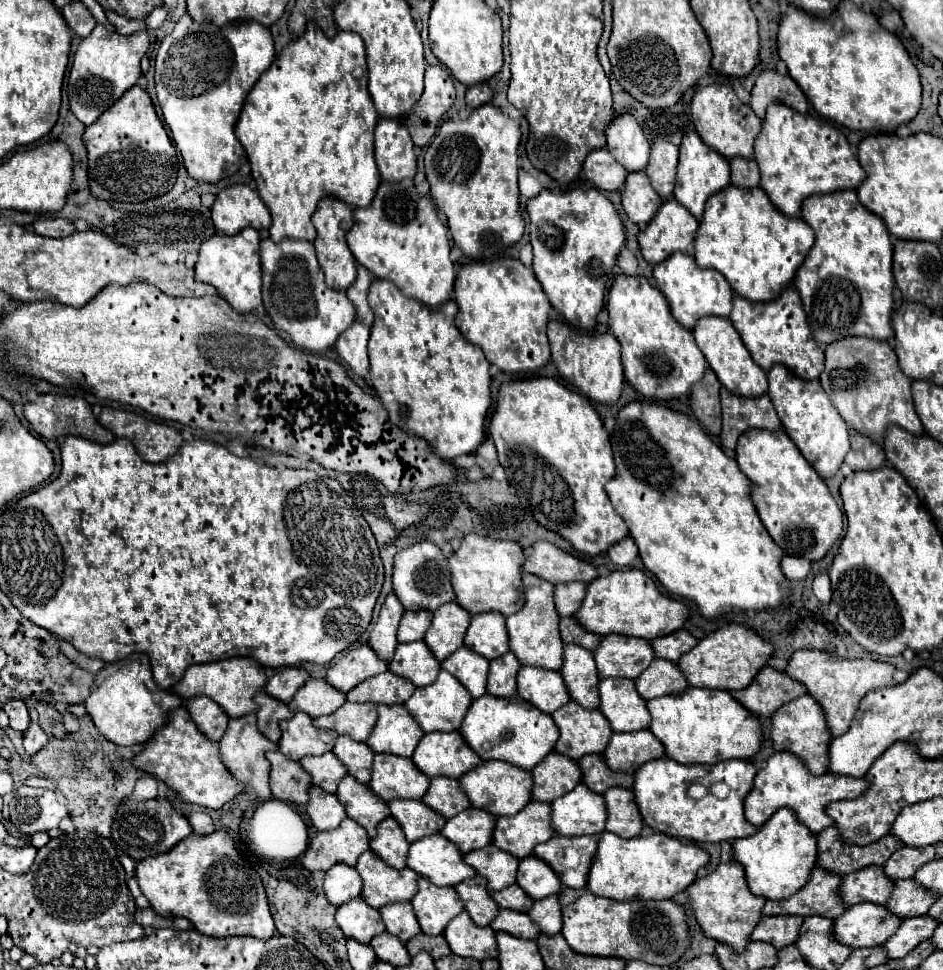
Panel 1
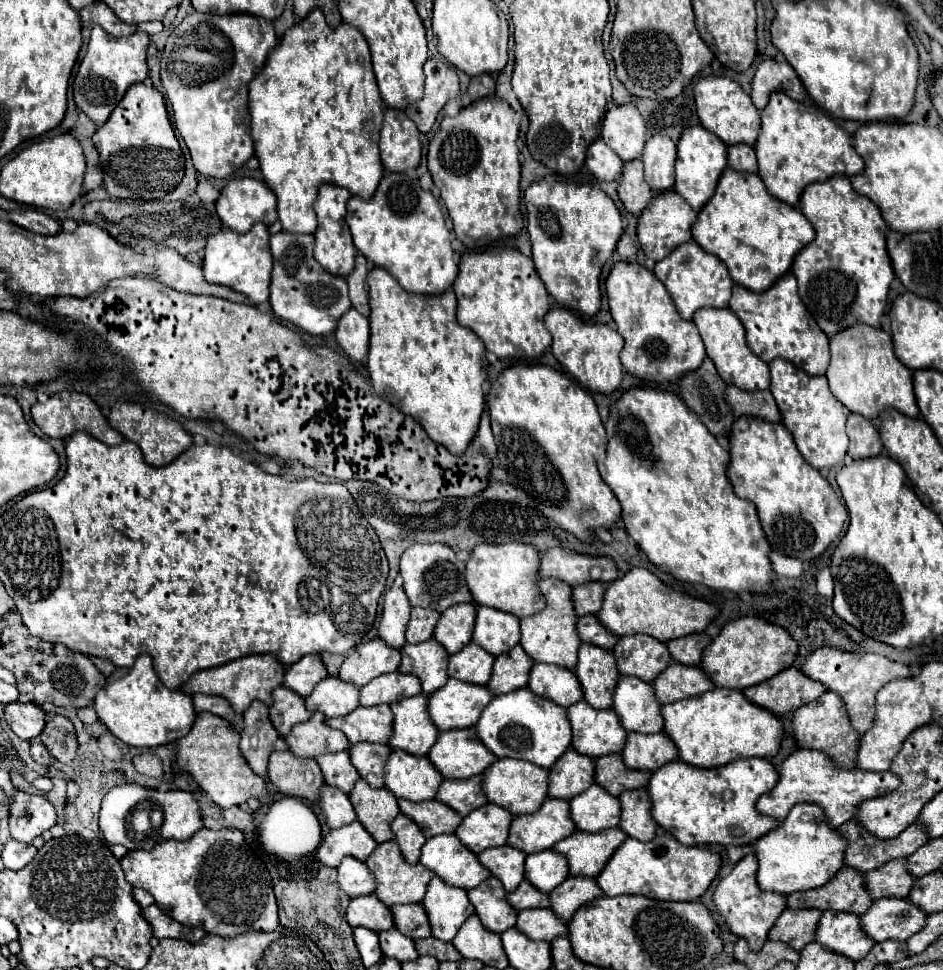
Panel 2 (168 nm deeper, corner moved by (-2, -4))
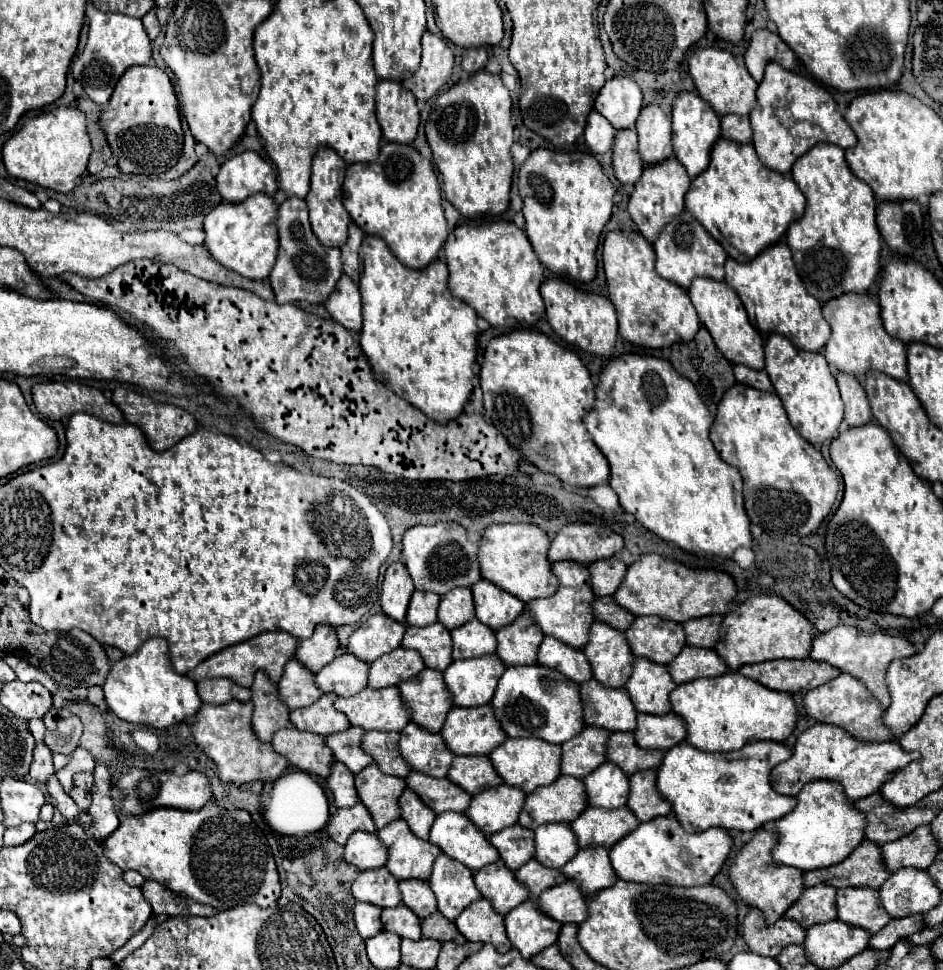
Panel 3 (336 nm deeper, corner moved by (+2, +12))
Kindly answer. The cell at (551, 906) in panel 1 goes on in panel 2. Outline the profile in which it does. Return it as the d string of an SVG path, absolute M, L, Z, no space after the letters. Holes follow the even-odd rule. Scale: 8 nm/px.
M578 876L578 880L568 878L550 892L550 910L562 922L570 922L574 908L586 904L586 900L594 900L594 896L602 896L602 890L594 880L582 880L582 876Z

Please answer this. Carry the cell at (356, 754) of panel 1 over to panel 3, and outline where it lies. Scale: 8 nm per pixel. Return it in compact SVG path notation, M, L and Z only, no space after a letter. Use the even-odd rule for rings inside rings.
M370 730L362 738L362 748L374 758L374 762L382 768L382 772L394 774L398 778L406 778L412 770L400 754L398 738L400 738L398 732Z

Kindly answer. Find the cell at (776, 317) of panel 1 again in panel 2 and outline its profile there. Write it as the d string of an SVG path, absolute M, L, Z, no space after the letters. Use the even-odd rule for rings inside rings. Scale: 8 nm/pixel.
M784 274L772 288L760 294L742 286L734 286L730 310L740 318L742 326L746 328L748 348L764 362L784 358L808 372L810 376L822 376L826 372L830 362L828 336L822 334L818 324L814 324L814 318L806 312L806 306L798 296L794 274Z

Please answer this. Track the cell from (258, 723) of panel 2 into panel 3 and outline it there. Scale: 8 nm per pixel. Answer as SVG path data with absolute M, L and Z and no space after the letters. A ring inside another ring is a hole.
M260 670L254 676L254 684L250 690L252 690L252 702L254 702L252 726L260 740L270 742L276 730L294 726L288 718L290 710L278 694L278 686L268 678L264 670Z

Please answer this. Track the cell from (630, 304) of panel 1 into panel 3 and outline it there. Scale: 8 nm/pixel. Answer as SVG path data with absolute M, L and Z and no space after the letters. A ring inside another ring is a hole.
M608 232L602 258L608 282L608 298L616 306L618 332L624 340L644 348L664 348L672 346L674 342L694 338L700 328L700 320L688 292L656 274L654 246L640 232Z

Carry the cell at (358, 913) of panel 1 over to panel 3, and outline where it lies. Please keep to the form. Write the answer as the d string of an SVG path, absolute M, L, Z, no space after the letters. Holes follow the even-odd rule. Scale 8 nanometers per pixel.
M384 866L374 870L362 870L352 884L352 894L358 902L370 902L380 908L398 906L402 902L398 880Z

